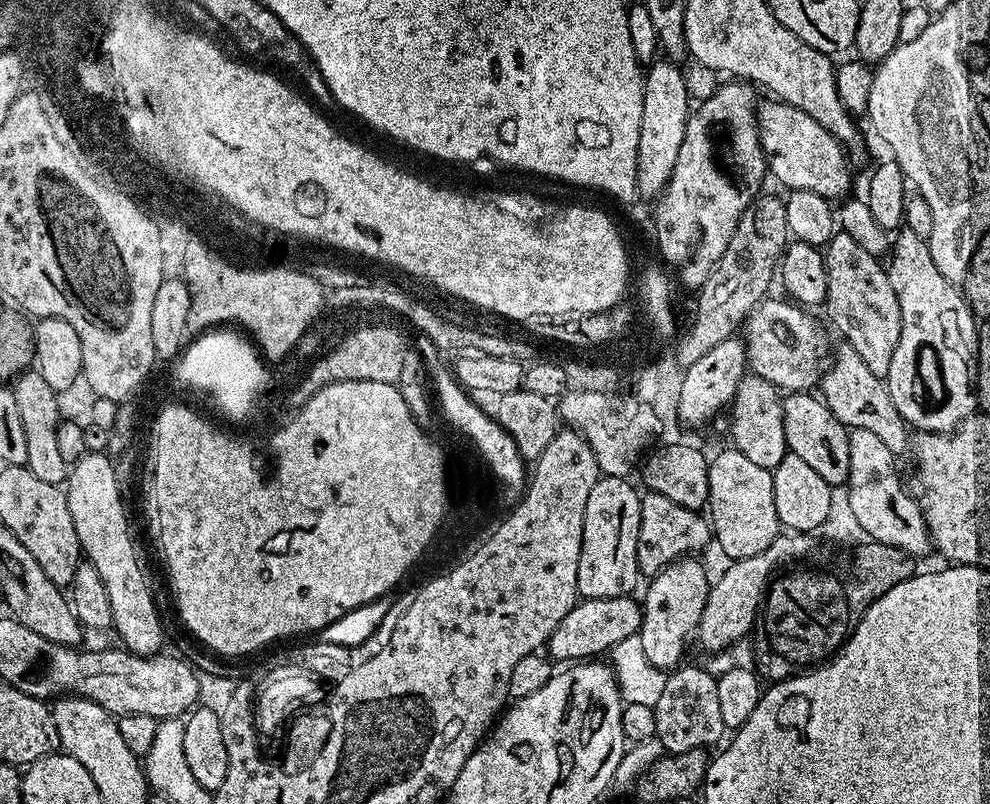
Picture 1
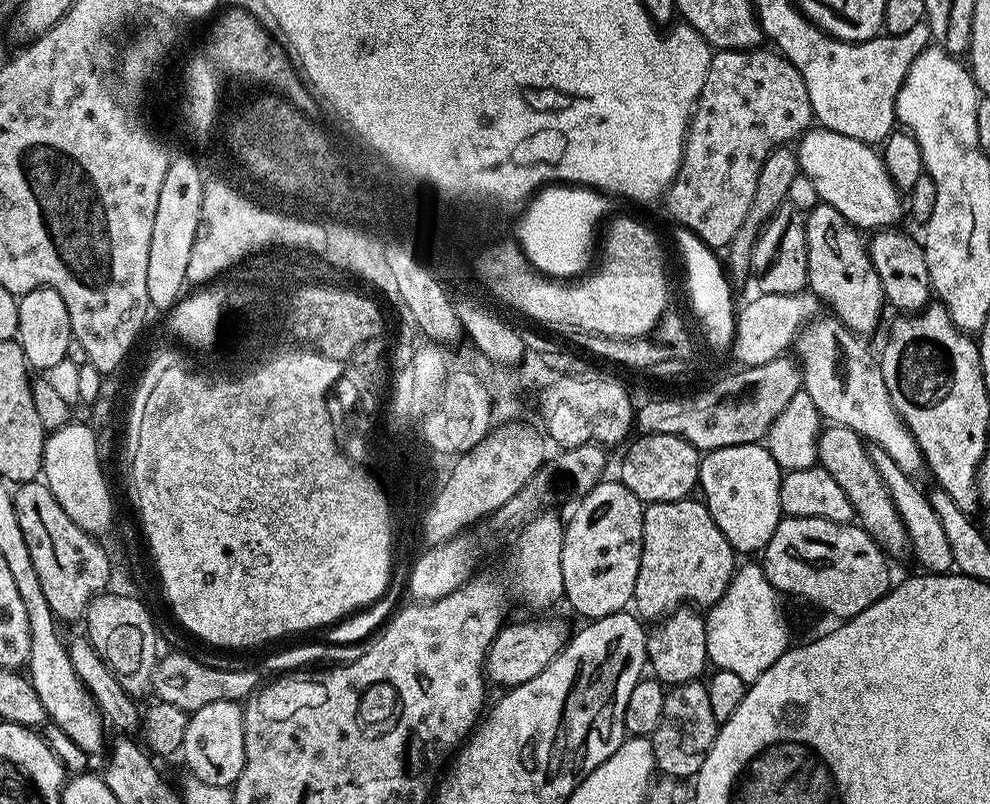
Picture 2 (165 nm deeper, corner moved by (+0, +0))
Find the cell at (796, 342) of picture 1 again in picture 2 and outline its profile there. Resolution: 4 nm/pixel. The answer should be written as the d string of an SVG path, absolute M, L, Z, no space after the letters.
M824 314L819 318L808 321L796 336L794 352L796 350L798 365L803 380L802 391L814 398L814 406L820 411L821 417L832 424L841 424L854 430L869 445L882 449L907 476L919 477L919 472L925 471L924 455L914 438L914 434L905 426L904 420L898 414L894 402L890 402L890 394L886 390L886 382L882 378L879 359L863 344L857 333L851 332L841 320Z

